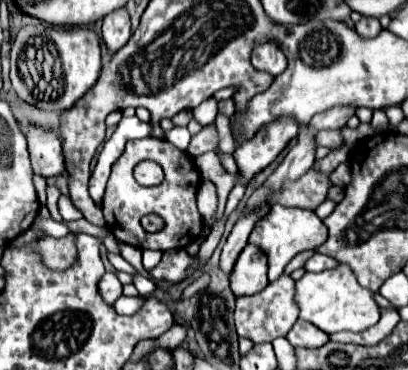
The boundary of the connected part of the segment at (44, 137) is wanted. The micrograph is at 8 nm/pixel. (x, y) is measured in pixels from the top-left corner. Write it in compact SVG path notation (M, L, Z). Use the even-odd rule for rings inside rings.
M30 125L26 133L26 141L28 141L28 153L34 173L42 177L52 177L66 169L62 143L54 131L46 131L46 127Z

